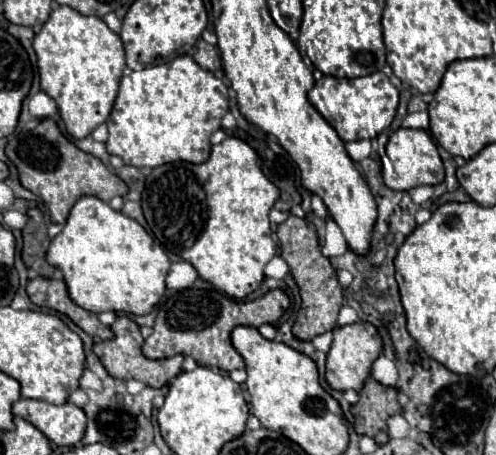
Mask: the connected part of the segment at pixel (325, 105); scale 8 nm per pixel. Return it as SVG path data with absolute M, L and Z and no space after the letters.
M383 71L355 79L321 77L309 91L309 101L329 121L329 125L337 131L337 135L347 143L355 139L373 139L383 129L387 129L397 111L399 91L393 87L393 83Z

